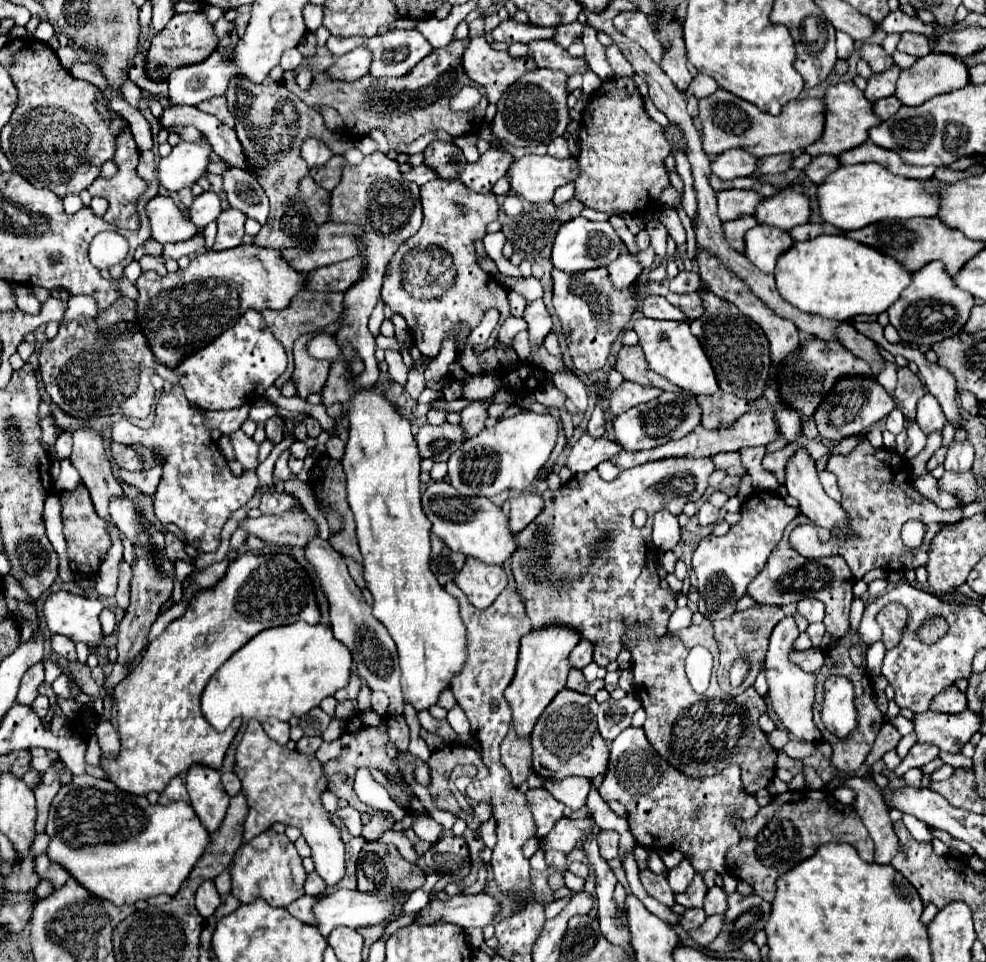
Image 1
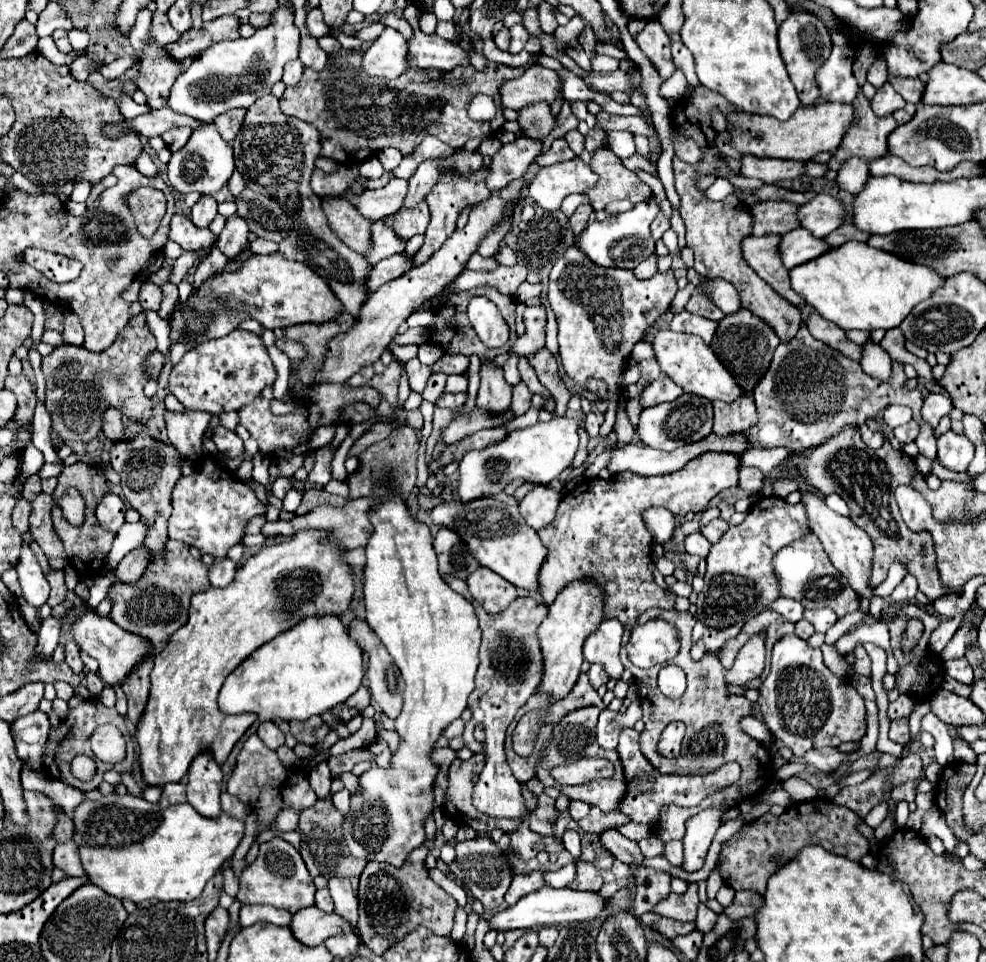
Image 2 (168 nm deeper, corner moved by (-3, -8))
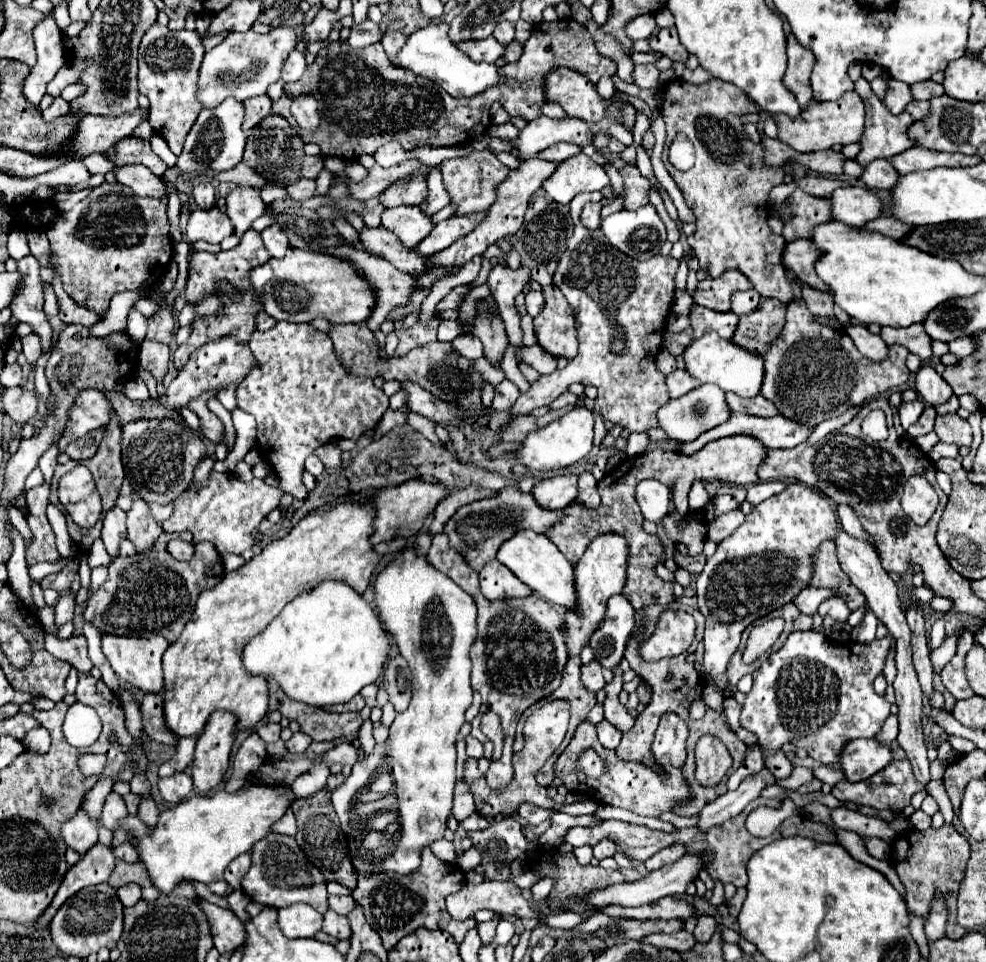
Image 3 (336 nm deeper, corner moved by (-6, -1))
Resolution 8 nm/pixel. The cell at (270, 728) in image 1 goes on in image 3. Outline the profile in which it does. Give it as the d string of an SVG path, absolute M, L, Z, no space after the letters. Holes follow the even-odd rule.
M266 723L266 725L260 725L258 727L258 735L260 735L260 739L262 741L266 741L266 743L276 743L278 739L280 739L280 725L278 723Z

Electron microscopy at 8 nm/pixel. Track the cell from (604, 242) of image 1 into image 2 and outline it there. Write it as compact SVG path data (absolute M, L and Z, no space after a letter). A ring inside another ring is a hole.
M649 198L647 202L635 204L633 210L619 214L617 218L611 218L609 222L593 222L589 224L575 240L575 246L597 266L605 268L625 268L633 270L641 260L649 258L655 252L655 242L651 240L649 224L655 220L659 212L659 206L655 198Z

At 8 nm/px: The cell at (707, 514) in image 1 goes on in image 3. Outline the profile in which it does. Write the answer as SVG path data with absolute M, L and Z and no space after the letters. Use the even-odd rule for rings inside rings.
M740 509L730 511L730 513L714 519L714 521L710 523L710 527L708 527L708 539L716 541L716 543L724 541L726 537L730 537L730 535L740 527L742 521L744 521L744 513L742 513Z

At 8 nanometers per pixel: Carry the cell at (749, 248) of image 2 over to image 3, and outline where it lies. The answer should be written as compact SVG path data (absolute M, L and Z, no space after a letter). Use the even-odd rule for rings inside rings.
M798 239L786 245L784 251L784 267L792 269L798 275L798 281L808 283L810 287L818 289L818 291L828 291L828 287L818 279L816 271L814 271L814 263L822 257L822 251L818 251L818 247L814 247L814 243L810 243L810 239Z

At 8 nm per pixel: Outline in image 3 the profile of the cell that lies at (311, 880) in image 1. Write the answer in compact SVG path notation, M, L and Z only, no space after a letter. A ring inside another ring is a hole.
M330 895L330 897L328 897L328 905L330 905L336 913L346 915L346 913L350 913L350 911L354 909L356 901L354 901L352 897L338 897L338 895Z

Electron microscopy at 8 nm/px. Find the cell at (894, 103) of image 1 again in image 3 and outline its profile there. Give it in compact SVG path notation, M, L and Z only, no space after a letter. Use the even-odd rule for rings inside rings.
M912 101L906 111L914 117L914 119L922 119L930 113L930 101Z

